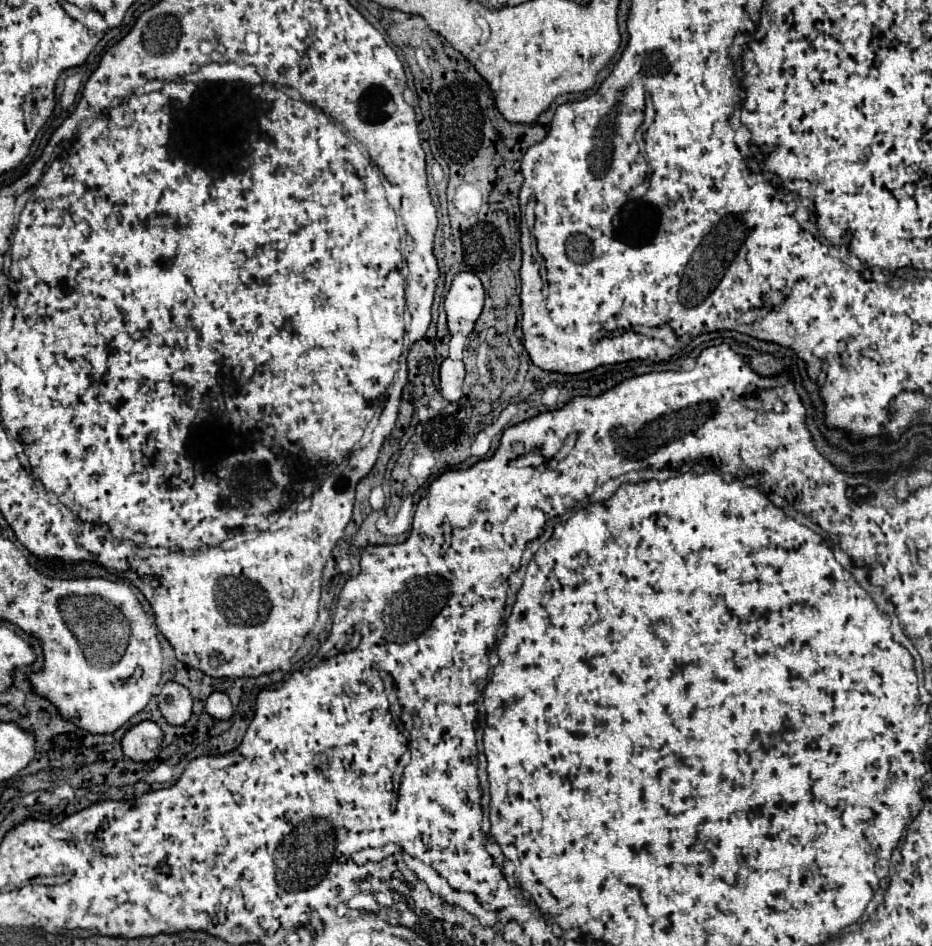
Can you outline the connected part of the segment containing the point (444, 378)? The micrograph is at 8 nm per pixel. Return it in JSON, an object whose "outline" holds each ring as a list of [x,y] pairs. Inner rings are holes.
{"outline":[[[444,358],[440,364],[440,392],[448,402],[458,402],[462,396],[462,380],[464,380],[464,364],[462,360]]]}

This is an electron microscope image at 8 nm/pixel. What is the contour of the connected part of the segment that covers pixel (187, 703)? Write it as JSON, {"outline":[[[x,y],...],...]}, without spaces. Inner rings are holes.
{"outline":[[[166,682],[158,694],[158,708],[170,724],[182,726],[192,714],[192,696],[186,686],[178,682]]]}

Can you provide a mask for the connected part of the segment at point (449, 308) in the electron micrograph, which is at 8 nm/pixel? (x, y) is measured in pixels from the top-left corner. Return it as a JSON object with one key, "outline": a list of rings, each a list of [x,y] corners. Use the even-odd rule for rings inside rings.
{"outline":[[[472,272],[458,274],[444,298],[448,332],[469,335],[482,312],[482,306],[484,306],[484,288],[480,278]]]}

